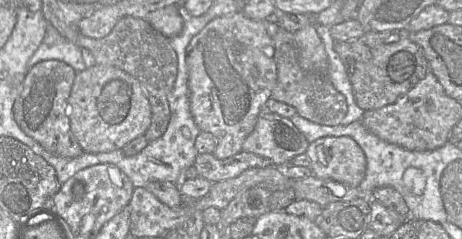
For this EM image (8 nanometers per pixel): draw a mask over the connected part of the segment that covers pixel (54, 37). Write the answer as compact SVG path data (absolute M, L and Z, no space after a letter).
M48 23L48 28L41 44L28 62L28 69L38 62L50 59L59 60L68 64L75 72L86 69L81 49L64 39L57 30Z

